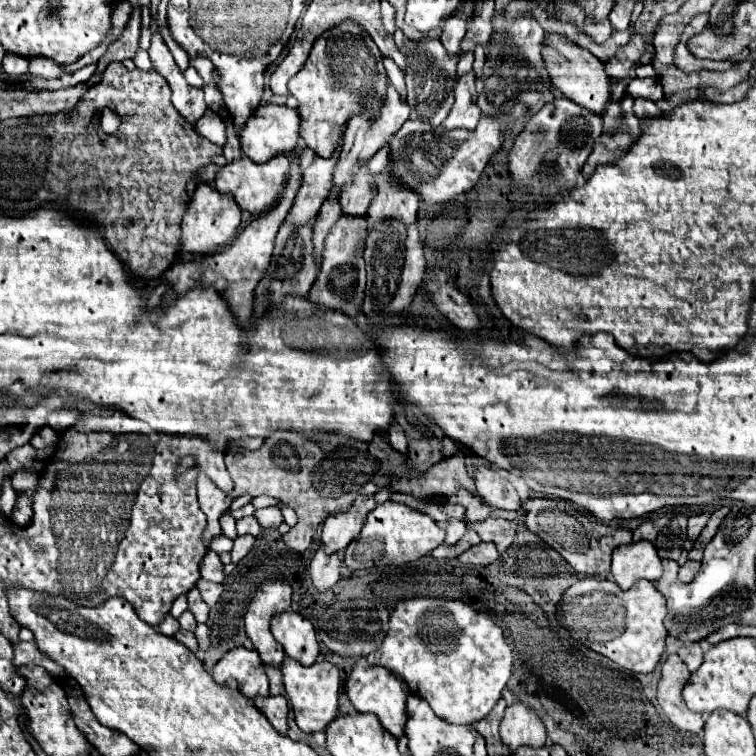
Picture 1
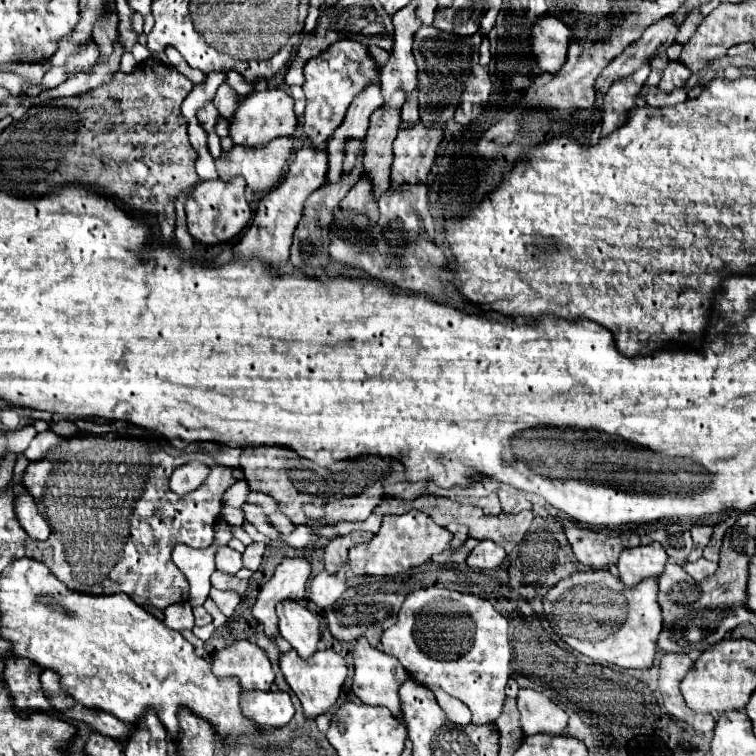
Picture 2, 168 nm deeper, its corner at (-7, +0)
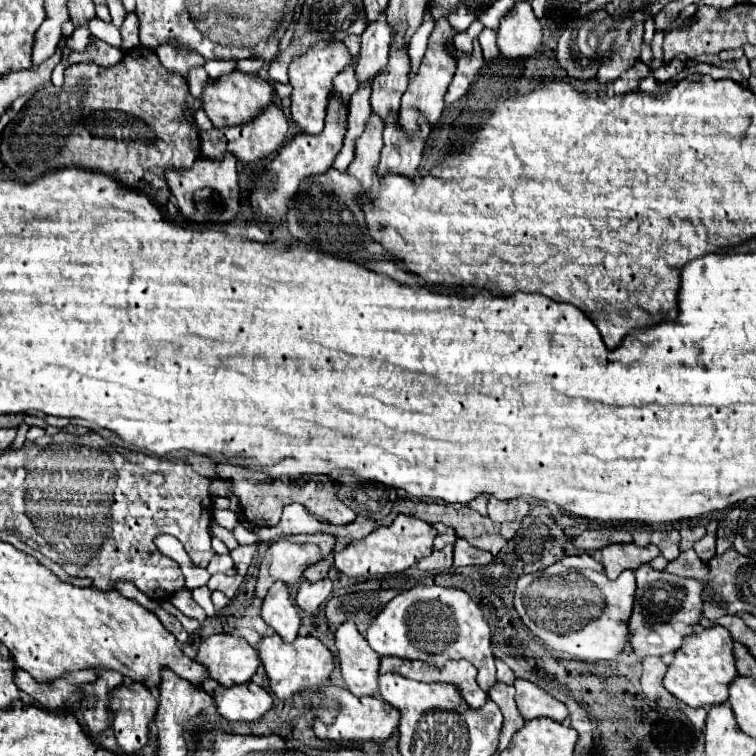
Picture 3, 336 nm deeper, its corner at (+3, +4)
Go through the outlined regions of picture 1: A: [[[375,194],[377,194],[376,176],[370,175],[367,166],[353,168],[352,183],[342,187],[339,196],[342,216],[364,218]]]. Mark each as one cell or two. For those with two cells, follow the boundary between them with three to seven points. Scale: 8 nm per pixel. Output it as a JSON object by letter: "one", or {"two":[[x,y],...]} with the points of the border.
{"A":"one"}

